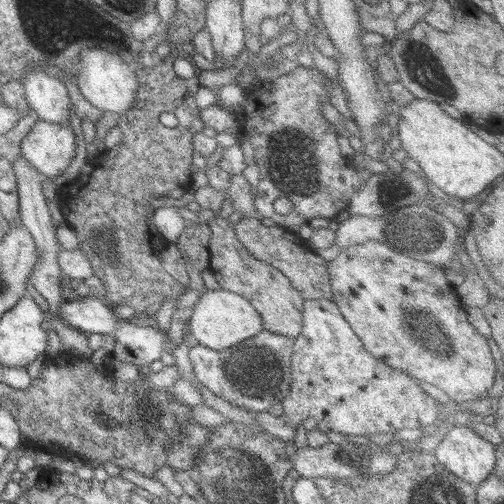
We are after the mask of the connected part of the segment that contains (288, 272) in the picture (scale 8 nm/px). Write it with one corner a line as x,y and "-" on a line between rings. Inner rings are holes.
240,219
233,225
238,241
254,258
278,268
280,273
290,281
292,287
300,293
303,300
332,299
330,274
328,273
329,258
309,248
288,228
280,227
258,219
-
252,224
252,228
250,228
-
252,246
253,250
248,250

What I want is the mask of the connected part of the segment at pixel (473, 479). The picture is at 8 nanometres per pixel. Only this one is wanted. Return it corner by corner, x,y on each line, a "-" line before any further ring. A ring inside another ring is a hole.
460,424
447,426
440,432
440,437
441,441
432,454
434,454
437,461
448,470
448,472
454,474
456,478
477,487
492,474
496,464
496,446
490,444
490,441
484,440
468,426

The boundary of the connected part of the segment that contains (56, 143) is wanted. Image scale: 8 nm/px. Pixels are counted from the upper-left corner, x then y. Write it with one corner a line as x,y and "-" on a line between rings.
38,120
22,139
21,157
42,180
60,177
75,156
75,138
69,124

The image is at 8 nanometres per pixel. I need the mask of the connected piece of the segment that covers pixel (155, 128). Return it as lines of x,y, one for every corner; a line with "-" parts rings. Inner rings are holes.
162,57
161,60
157,60
157,63
154,66
147,66
140,70
139,75
141,77
142,85
139,87
137,92
137,101
135,102
135,107
132,110
129,110
127,114
120,115
117,126
120,127
122,131
122,140
120,144
113,146
112,148
106,149
104,152
101,152
98,156
95,156
92,159
88,159
85,162
85,166
80,171
80,174
75,180
72,180
70,183
65,182
64,186
60,187
58,199
63,204
63,216
65,218
68,227
72,229
77,235
79,243
79,248
82,253
86,254
90,265
92,266
92,271
94,276
98,277
102,281
101,288
101,298
107,304
108,307
116,308
118,305
126,305
132,308
135,312
135,317
141,321
141,323
153,322
153,319
156,316
158,310
162,306
162,303
166,299
177,299
183,293
187,292
187,288
184,288
182,284
178,284
174,278
168,272
165,272
162,268
162,264
159,260
160,250
166,246
166,241
161,237
158,230
155,228
155,225
152,224
152,214
154,215
155,209
152,207
152,202
156,199
162,199
163,196
170,196
170,198
181,198
184,194
191,190
191,176
190,168
193,166
193,136
202,131
205,127
201,116
199,115
200,109
196,106
194,95
196,91
201,87
196,80
193,79
183,79
178,77
173,70
173,67
170,63
165,63
-
161,112
172,112
177,117
178,125
174,128
169,128
162,123
160,123
158,117

